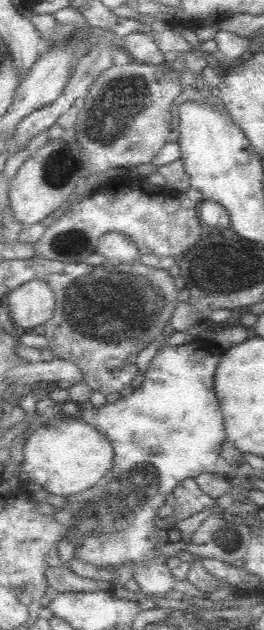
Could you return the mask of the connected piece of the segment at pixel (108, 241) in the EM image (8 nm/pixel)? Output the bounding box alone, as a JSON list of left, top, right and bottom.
[96,232,141,263]

